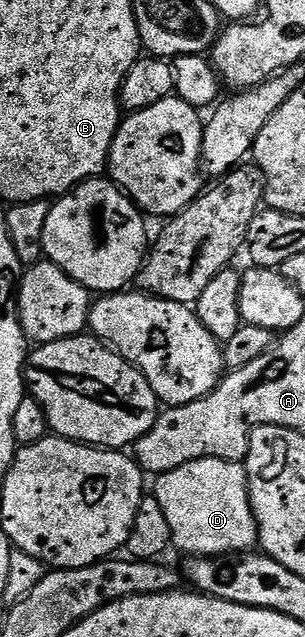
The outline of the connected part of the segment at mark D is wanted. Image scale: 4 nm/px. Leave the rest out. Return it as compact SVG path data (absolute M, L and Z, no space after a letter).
M204 458L188 462L171 472L163 472L154 484L153 499L160 502L160 510L168 518L170 539L175 549L191 556L233 556L249 552L259 543L257 518L250 504L250 490L246 469L241 463L220 458Z

